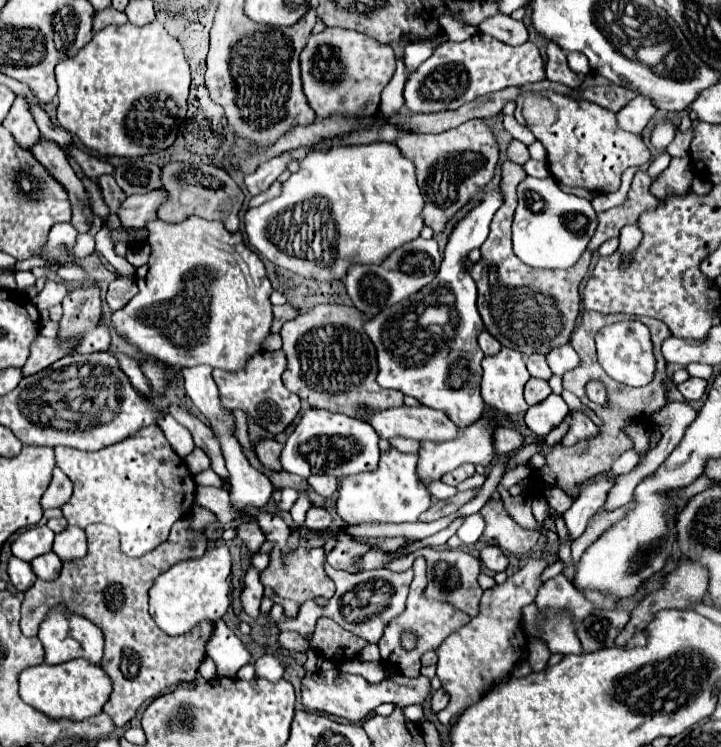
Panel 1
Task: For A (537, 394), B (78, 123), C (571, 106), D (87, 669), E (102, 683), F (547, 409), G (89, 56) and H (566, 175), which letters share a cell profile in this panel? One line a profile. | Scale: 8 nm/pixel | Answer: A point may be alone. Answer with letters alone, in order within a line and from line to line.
A
B G
C H
D E
F

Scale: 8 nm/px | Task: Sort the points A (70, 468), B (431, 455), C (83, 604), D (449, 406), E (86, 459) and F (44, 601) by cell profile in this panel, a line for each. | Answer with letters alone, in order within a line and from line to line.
A E
B
C F
D

